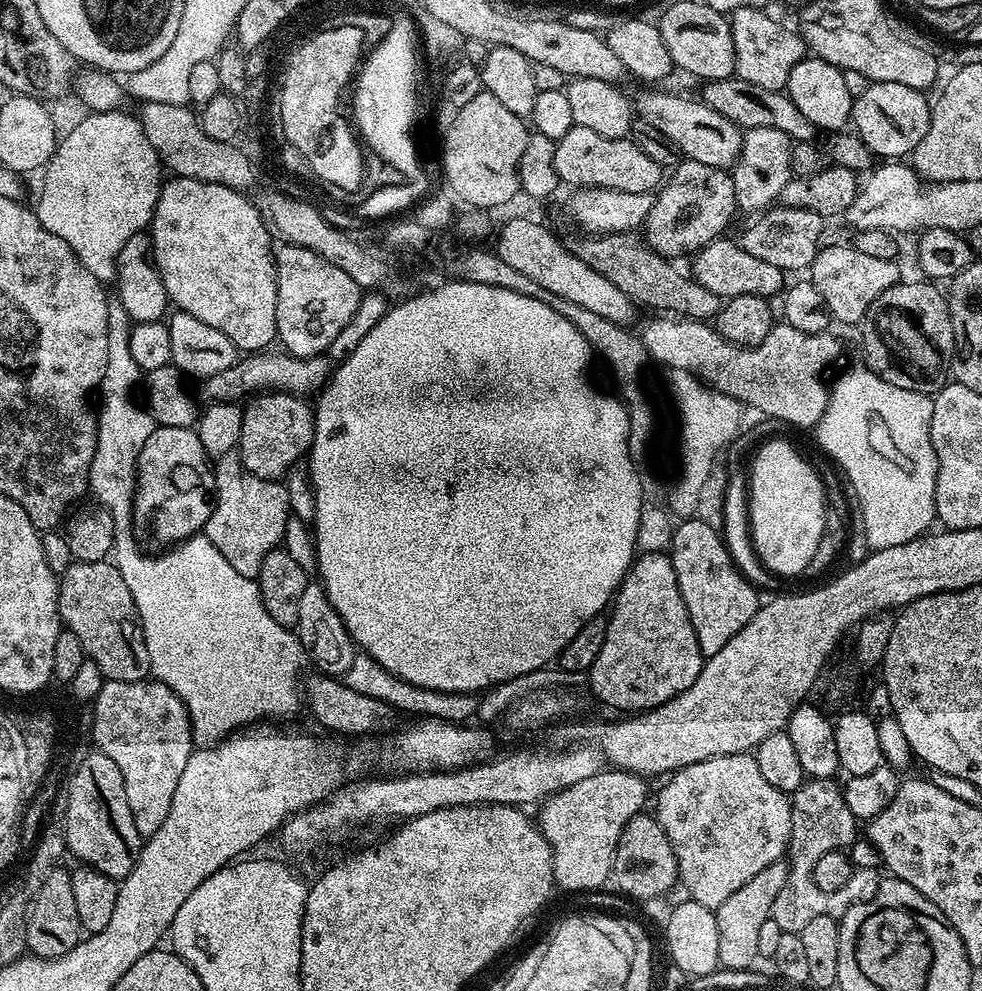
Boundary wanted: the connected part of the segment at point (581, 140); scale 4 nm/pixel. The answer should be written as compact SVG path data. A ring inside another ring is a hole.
M573 124L562 138L556 141L554 170L558 170L561 185L569 189L605 188L626 194L655 193L662 184L662 169L654 158L649 158L631 138L606 138L586 126Z

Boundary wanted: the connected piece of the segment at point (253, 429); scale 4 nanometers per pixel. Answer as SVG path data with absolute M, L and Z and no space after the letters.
M265 390L251 397L250 403L244 408L244 417L242 418L242 434L238 451L246 470L250 474L258 474L258 478L279 481L287 477L288 471L301 463L311 453L312 439L316 433L316 417L311 403L307 404L307 399L292 395L291 392L278 392L275 390Z

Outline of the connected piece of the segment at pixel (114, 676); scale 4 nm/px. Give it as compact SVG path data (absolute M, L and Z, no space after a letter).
M107 559L77 560L62 573L58 583L60 623L67 631L78 634L85 657L96 663L105 680L138 682L149 679L152 667L140 615L130 594L130 586L126 586L115 563Z

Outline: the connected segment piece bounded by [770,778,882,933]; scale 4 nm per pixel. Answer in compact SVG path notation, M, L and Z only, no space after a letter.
M805 779L800 785L797 792L791 793L792 802L792 836L788 840L788 851L786 859L788 861L788 877L786 878L786 886L782 886L782 891L778 894L778 898L774 898L774 906L770 919L778 922L781 932L799 932L802 926L808 925L813 918L822 918L823 916L835 916L837 918L844 915L850 905L861 904L870 898L874 898L874 894L878 890L882 879L881 873L877 870L855 869L850 878L850 882L846 882L846 886L842 886L842 890L834 890L834 894L826 894L826 890L818 890L818 886L812 877L814 870L814 862L818 862L818 858L822 858L822 854L830 854L837 850L847 849L848 845L854 843L858 838L857 818L850 812L850 808L846 804L843 787L835 779L831 780L813 780Z

